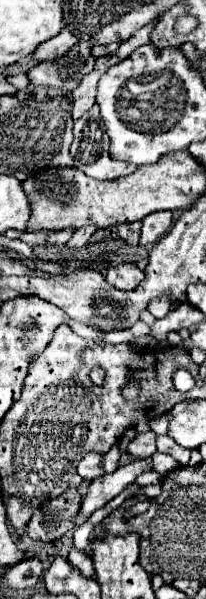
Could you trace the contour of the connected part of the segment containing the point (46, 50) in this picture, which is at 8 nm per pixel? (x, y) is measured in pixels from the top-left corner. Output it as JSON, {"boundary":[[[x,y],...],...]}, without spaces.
{"boundary":[[[65,29],[59,35],[55,35],[53,39],[49,39],[47,43],[43,43],[41,47],[37,47],[33,57],[39,61],[53,61],[53,59],[65,55],[75,43],[77,43],[77,35],[73,35],[71,29]]]}

